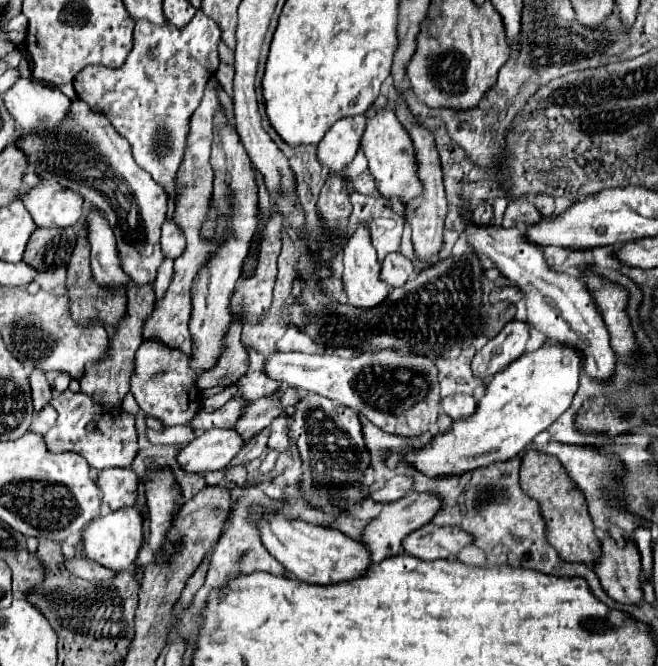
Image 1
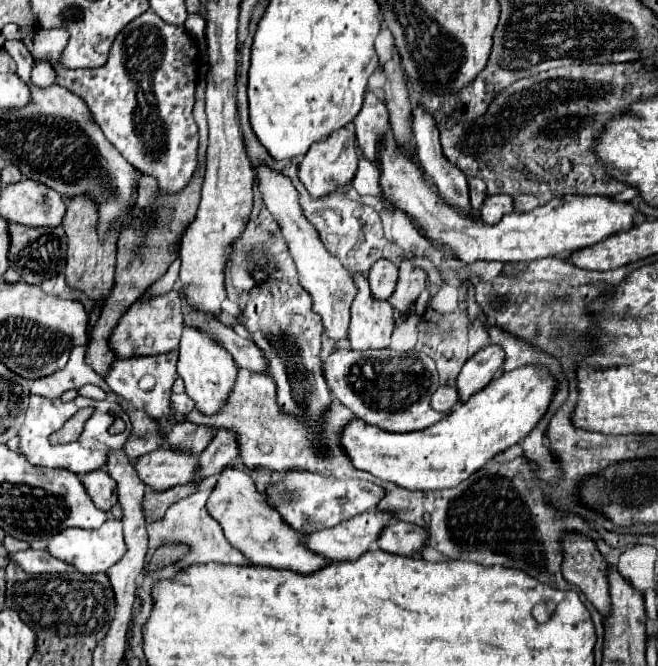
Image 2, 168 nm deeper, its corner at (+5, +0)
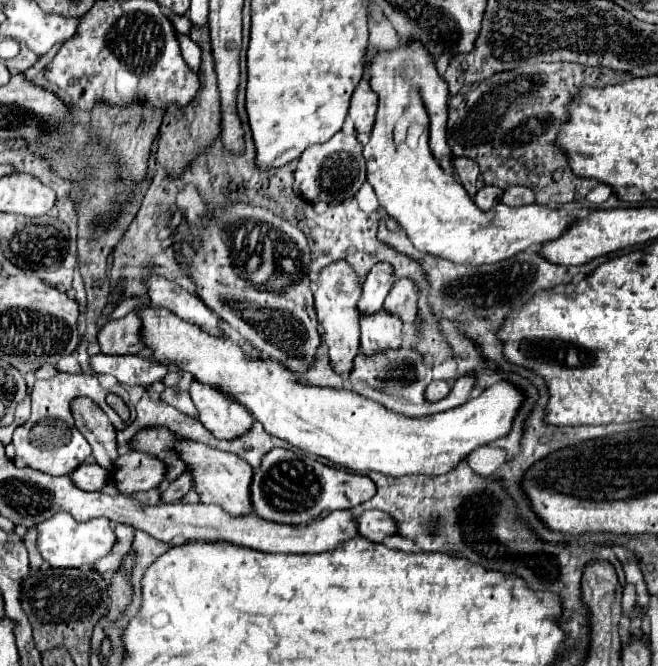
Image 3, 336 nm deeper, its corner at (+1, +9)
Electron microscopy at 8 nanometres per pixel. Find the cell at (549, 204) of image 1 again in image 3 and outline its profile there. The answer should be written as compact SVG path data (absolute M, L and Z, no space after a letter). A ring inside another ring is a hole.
M513 186L503 192L501 202L509 204L509 206L523 206L523 204L535 202L535 194L533 194L533 190L525 190L525 186Z

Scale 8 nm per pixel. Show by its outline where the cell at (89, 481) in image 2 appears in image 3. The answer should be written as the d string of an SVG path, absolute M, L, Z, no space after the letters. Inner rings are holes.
M83 462L73 474L71 474L73 482L85 490L85 492L95 492L95 490L101 490L107 480L109 480L109 472L99 466L99 464L89 464L89 462Z

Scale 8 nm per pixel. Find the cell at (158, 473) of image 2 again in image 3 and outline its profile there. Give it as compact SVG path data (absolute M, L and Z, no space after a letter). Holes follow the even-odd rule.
M121 454L115 460L115 474L113 482L123 494L131 494L137 490L151 490L159 488L165 480L165 462L153 458L153 454Z

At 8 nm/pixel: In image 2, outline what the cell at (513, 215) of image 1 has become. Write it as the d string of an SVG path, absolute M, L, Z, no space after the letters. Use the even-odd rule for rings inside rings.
M487 195L481 209L479 217L485 219L485 223L497 223L501 215L513 211L513 197L511 195Z

